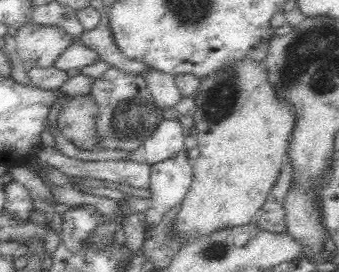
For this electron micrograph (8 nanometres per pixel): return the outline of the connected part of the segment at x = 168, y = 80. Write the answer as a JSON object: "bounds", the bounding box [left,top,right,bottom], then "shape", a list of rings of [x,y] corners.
{"bounds":[142,66,182,108],"shape":[[[146,66],[142,70],[143,84],[151,93],[159,107],[173,108],[182,95],[174,81],[173,74],[163,72],[157,67]]]}

